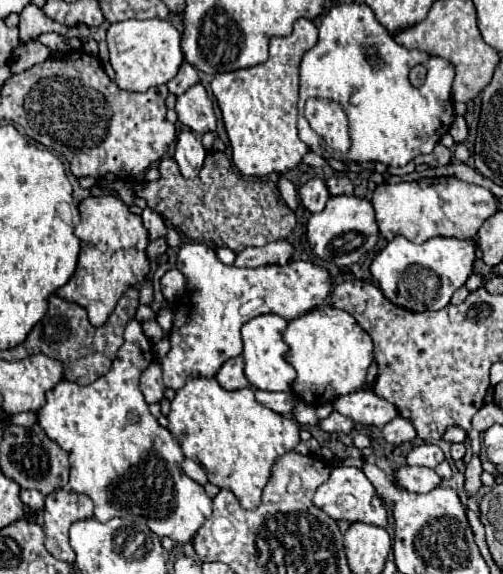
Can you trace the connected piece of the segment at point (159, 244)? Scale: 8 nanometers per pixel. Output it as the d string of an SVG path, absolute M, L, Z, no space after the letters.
M158 238L158 240L154 240L154 242L150 242L148 244L148 248L146 248L146 256L148 256L148 260L156 260L160 254L164 254L166 252L166 240L164 238Z

